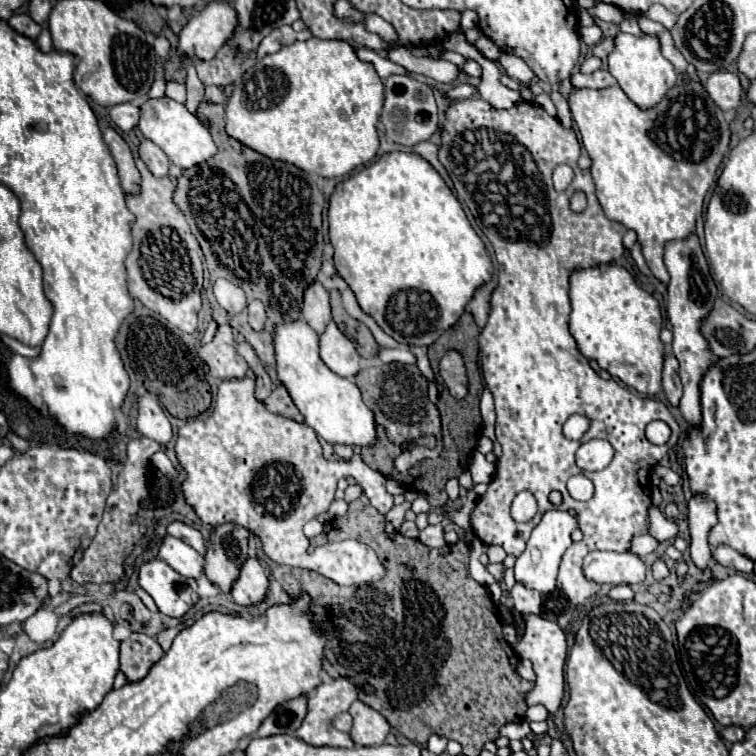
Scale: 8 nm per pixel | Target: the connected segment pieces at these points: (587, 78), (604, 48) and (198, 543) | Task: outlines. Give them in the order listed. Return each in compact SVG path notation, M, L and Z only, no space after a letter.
M596 70L592 74L582 74L582 72L576 72L572 74L570 78L572 86L576 88L608 88L608 86L614 86L616 80L614 76L608 72L608 70Z
M602 38L594 48L592 48L592 54L606 60L608 54L614 50L614 38Z
M176 520L176 522L170 522L170 524L166 526L166 530L168 530L170 536L176 536L176 538L184 540L186 544L190 544L196 552L200 552L200 554L206 552L206 540L202 538L202 534L200 534L196 528L192 528L192 526Z

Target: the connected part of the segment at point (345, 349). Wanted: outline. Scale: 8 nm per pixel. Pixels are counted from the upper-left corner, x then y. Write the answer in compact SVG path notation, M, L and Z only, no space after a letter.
M330 322L326 330L318 336L318 346L320 346L320 358L332 372L346 378L354 378L358 374L360 356L354 344L346 336L342 336L342 332L334 322Z

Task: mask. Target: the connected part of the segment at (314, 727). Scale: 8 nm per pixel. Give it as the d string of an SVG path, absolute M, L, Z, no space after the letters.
M332 678L324 684L320 684L310 696L308 696L308 714L302 722L302 726L294 732L298 738L306 740L308 744L314 744L314 746L344 746L344 748L352 748L354 742L350 738L350 734L344 734L344 732L338 732L334 726L332 726L332 718L336 712L342 712L342 710L348 710L350 704L358 698L358 686L354 682L350 682L348 678Z

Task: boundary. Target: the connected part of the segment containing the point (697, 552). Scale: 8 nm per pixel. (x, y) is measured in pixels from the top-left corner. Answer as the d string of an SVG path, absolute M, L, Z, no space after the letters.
M692 496L688 504L688 522L690 522L690 556L698 568L706 568L710 562L708 532L718 522L714 504L704 496Z

